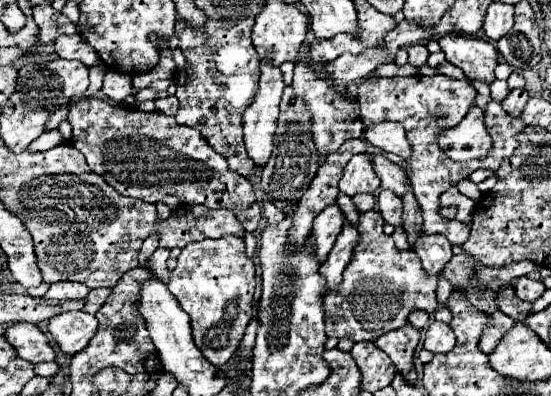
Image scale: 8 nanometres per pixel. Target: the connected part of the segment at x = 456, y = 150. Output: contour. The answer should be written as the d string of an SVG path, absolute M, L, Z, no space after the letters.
M472 107L457 126L445 129L439 135L437 143L453 161L483 159L485 155L489 155L491 137L485 127L482 109Z

